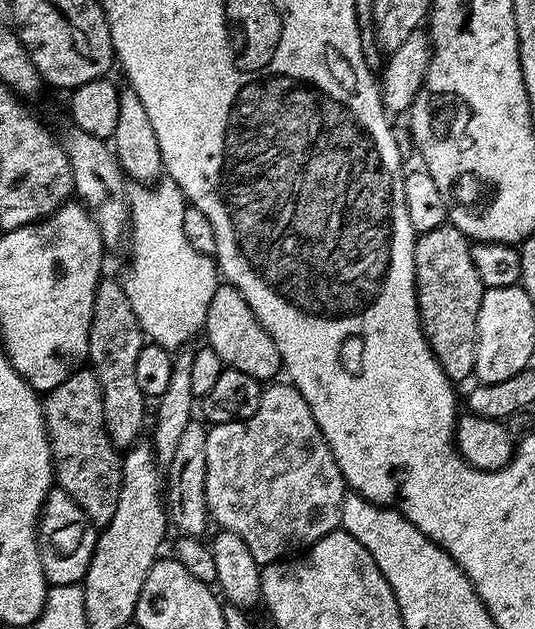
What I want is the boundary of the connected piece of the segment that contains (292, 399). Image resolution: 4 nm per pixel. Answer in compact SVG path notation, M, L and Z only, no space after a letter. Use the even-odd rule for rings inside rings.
M291 382L280 383L269 383L261 391L258 410L249 420L235 420L229 424L211 425L207 429L208 437L206 438L206 502L208 503L208 515L215 523L216 520L220 523L219 527L223 531L238 534L238 538L242 538L242 542L246 542L246 546L250 546L250 554L254 554L254 558L262 566L275 564L299 553L301 550L307 550L326 534L337 531L340 528L340 511L346 495L344 475L340 472L340 467L330 450L330 446L324 441L322 430L310 410L306 398L302 398L302 394L296 389L295 384Z

